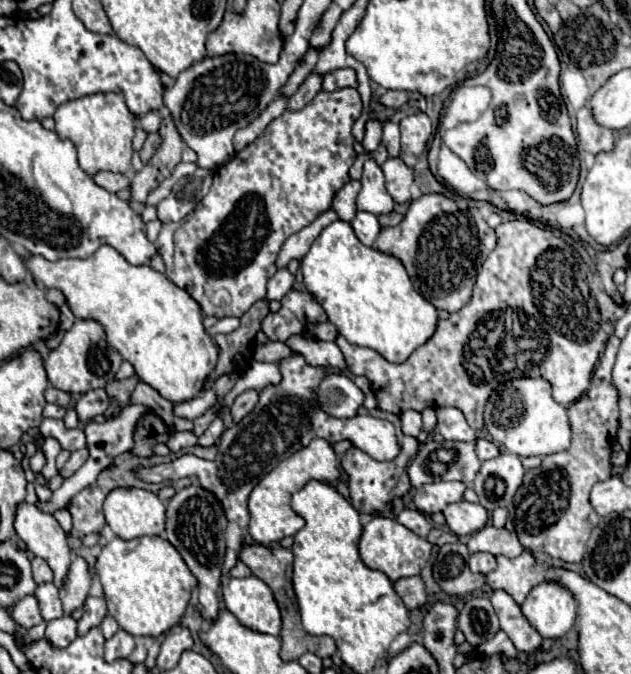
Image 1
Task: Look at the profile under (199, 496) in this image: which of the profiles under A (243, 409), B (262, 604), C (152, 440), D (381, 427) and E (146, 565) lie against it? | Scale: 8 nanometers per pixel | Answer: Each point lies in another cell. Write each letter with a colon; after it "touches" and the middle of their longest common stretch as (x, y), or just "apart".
A: apart
B: touches (220, 594)
C: apart
D: touches (217, 498)
E: touches (182, 559)

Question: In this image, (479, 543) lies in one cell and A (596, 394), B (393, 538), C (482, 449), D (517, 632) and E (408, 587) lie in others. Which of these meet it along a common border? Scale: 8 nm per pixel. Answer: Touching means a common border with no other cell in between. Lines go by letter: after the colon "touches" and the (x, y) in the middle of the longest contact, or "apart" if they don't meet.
A: touches (514, 534)
B: apart
C: apart
D: apart
E: apart

